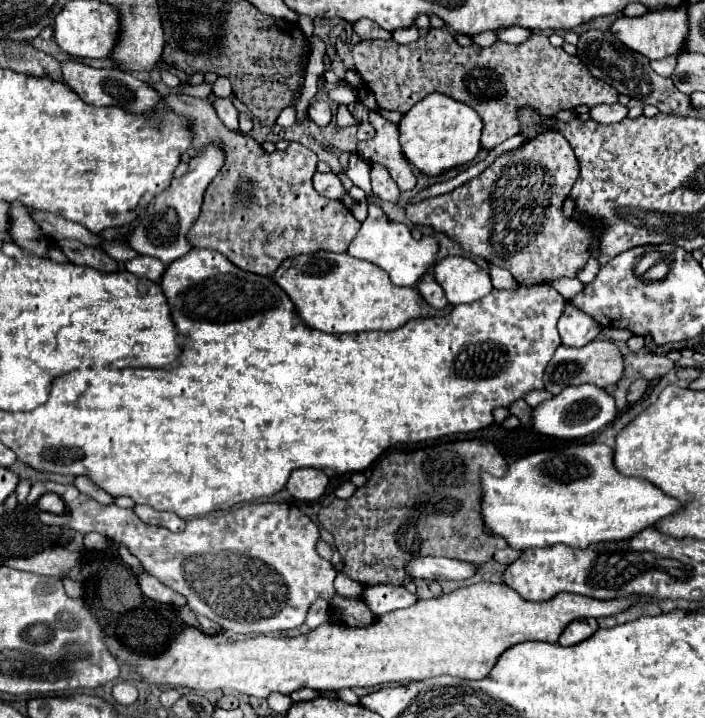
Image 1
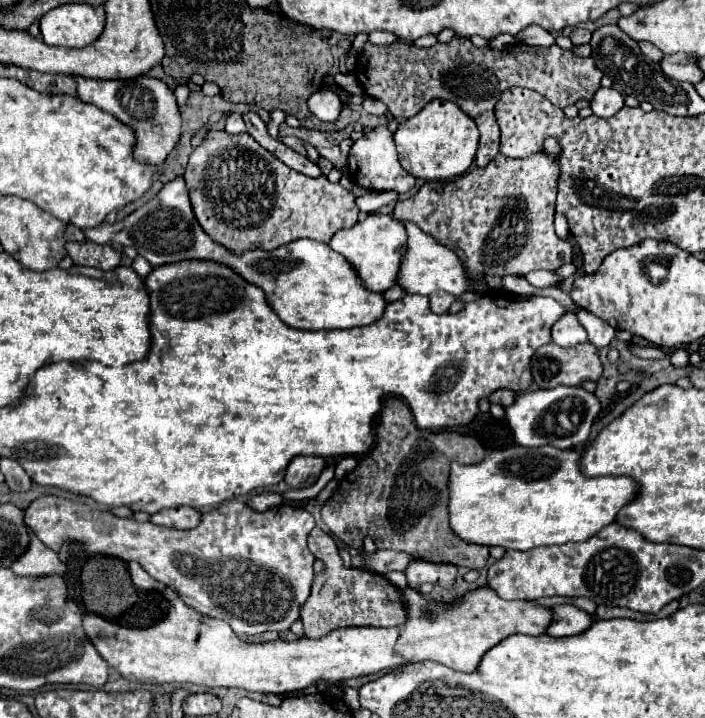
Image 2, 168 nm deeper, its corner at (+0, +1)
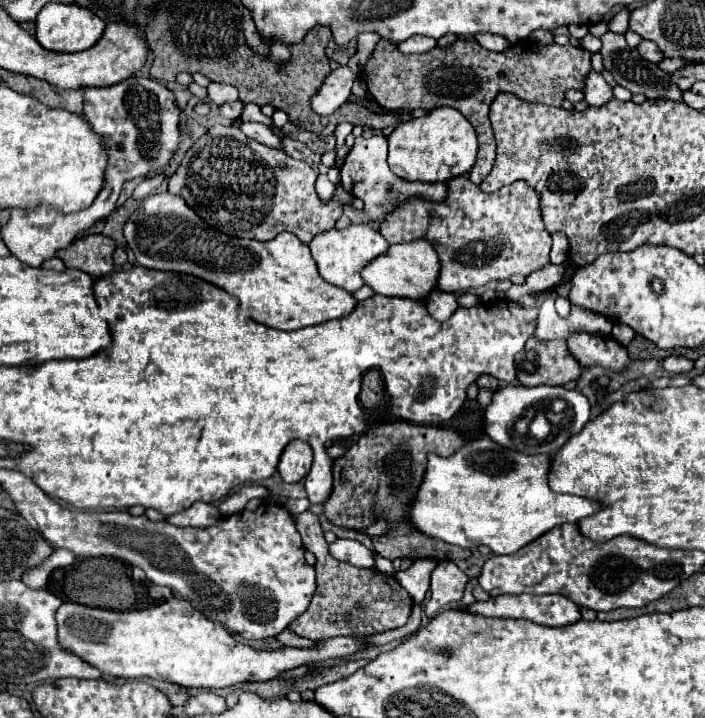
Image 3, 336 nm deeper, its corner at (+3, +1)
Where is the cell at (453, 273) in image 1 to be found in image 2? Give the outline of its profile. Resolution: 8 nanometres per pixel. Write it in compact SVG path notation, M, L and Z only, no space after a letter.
M410 221L402 223L408 231L408 251L406 251L406 257L402 259L400 275L398 275L398 285L402 289L406 289L408 293L420 293L420 295L430 295L434 291L446 291L454 297L460 297L464 293L486 295L490 291L484 281L468 275L468 269L464 267L464 263L460 263L460 259L454 255L454 251L450 251L448 247L440 245L436 239L432 239L430 235L420 231L414 223Z

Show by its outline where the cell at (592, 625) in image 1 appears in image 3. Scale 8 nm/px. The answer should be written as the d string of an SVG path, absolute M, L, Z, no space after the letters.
M499 595L465 607L485 617L529 619L547 627L563 627L581 619L577 603L563 595Z

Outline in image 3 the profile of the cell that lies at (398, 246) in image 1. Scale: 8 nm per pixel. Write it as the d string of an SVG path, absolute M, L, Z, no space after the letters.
M349 225L347 229L329 229L325 233L315 235L315 239L309 243L311 255L317 263L319 275L327 281L333 283L349 293L357 291L359 287L363 287L363 279L361 279L361 269L371 263L377 255L385 253L389 247L389 243L385 241L385 237L371 225Z

